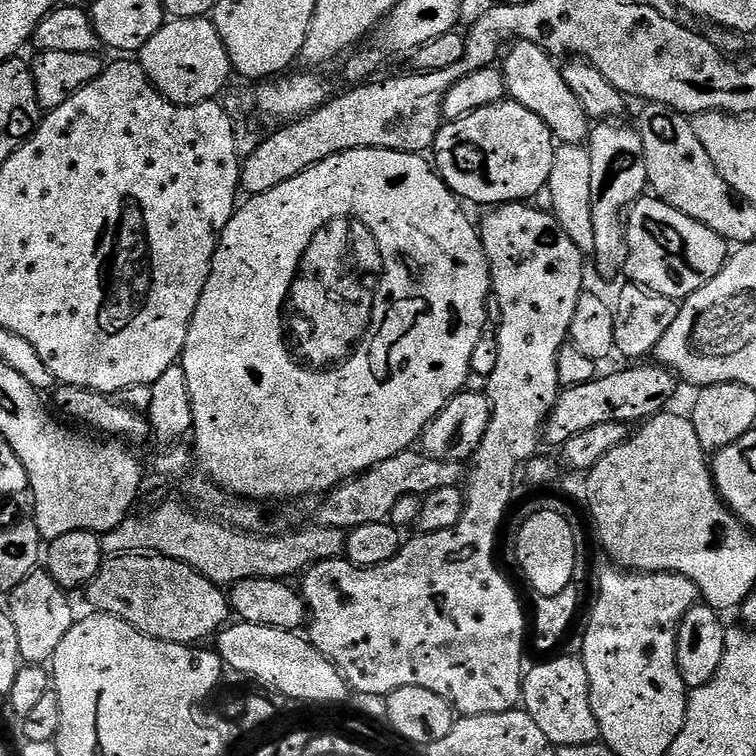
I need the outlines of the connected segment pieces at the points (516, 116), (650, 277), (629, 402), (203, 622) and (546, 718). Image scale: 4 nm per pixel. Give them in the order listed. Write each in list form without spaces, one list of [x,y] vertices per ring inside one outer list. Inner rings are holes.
[[[505,98],[498,104],[468,112],[466,118],[461,120],[447,121],[436,139],[434,167],[448,189],[461,201],[488,204],[484,206],[528,202],[533,199],[531,196],[547,189],[557,147],[551,130],[546,126],[546,122],[542,122],[542,118],[538,118],[538,114],[526,110],[526,106],[511,98]]]
[[[652,194],[632,205],[626,216],[628,257],[624,263],[627,279],[666,298],[683,302],[722,270],[730,255],[730,244],[709,226],[687,217]]]
[[[640,362],[635,366],[628,366],[625,372],[612,372],[609,376],[603,376],[590,382],[582,382],[582,386],[564,388],[561,391],[560,401],[556,403],[554,410],[548,415],[548,421],[544,424],[542,440],[545,445],[563,446],[566,442],[570,442],[570,438],[574,438],[574,434],[583,434],[585,430],[590,430],[594,426],[602,426],[602,422],[618,422],[632,426],[635,425],[635,420],[644,422],[653,416],[659,416],[671,405],[668,403],[676,392],[676,384],[678,385],[677,377],[672,369],[655,362]]]
[[[133,554],[105,559],[100,573],[87,585],[87,592],[95,611],[108,612],[122,618],[142,634],[171,644],[192,646],[197,642],[204,642],[207,636],[215,637],[230,620],[230,600],[221,585],[210,582],[210,578],[198,574],[198,570],[182,562],[155,554]]]
[[[553,655],[541,664],[527,669],[524,678],[522,708],[538,722],[542,734],[557,748],[562,746],[586,746],[600,740],[600,727],[590,706],[590,678],[579,655]],[[553,659],[553,660],[552,660]]]

